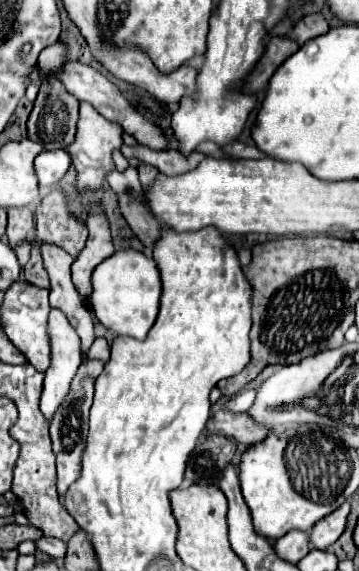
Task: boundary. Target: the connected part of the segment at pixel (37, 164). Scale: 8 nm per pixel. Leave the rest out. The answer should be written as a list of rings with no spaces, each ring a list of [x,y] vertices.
[[[44,149],[34,159],[34,169],[42,187],[56,185],[70,167],[70,155],[64,149]]]

